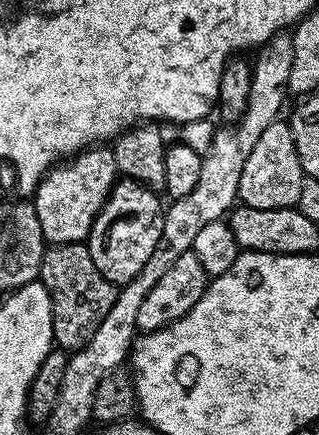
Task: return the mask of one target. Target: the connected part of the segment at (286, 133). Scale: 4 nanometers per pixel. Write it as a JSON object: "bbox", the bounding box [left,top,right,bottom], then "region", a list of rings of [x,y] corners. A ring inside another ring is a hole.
{"bbox":[238,121,303,208],"region":[[[289,121],[273,122],[268,124],[268,128],[264,128],[260,140],[256,140],[256,148],[252,148],[244,164],[244,172],[240,172],[238,202],[248,208],[297,207],[303,177],[300,156],[296,152]]]}

